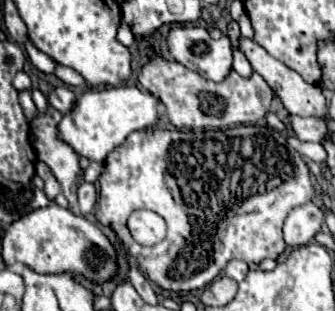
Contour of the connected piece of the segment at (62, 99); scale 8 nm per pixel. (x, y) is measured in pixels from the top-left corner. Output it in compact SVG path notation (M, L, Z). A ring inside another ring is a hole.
M56 87L56 89L52 89L52 91L48 93L48 105L56 107L62 115L72 109L74 99L76 99L76 95L74 95L68 87Z

